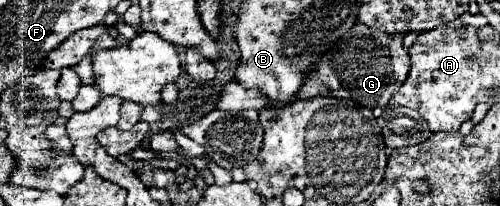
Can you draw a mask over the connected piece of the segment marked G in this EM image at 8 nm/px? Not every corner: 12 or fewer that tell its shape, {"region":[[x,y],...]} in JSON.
{"region":[[356,23],[298,99],[386,107],[410,69],[402,35]]}

